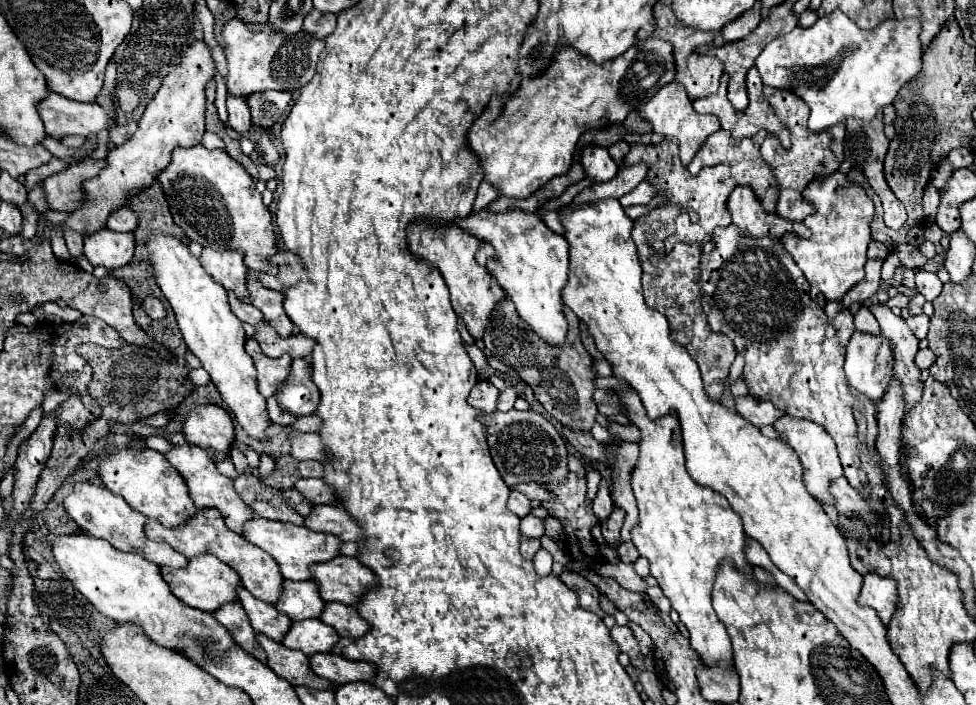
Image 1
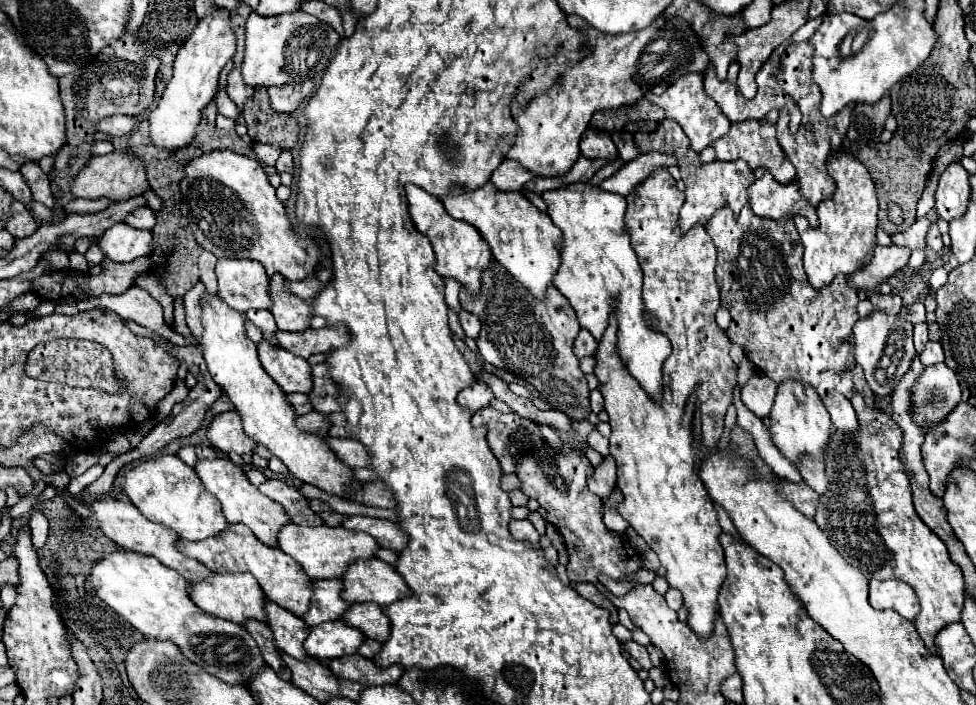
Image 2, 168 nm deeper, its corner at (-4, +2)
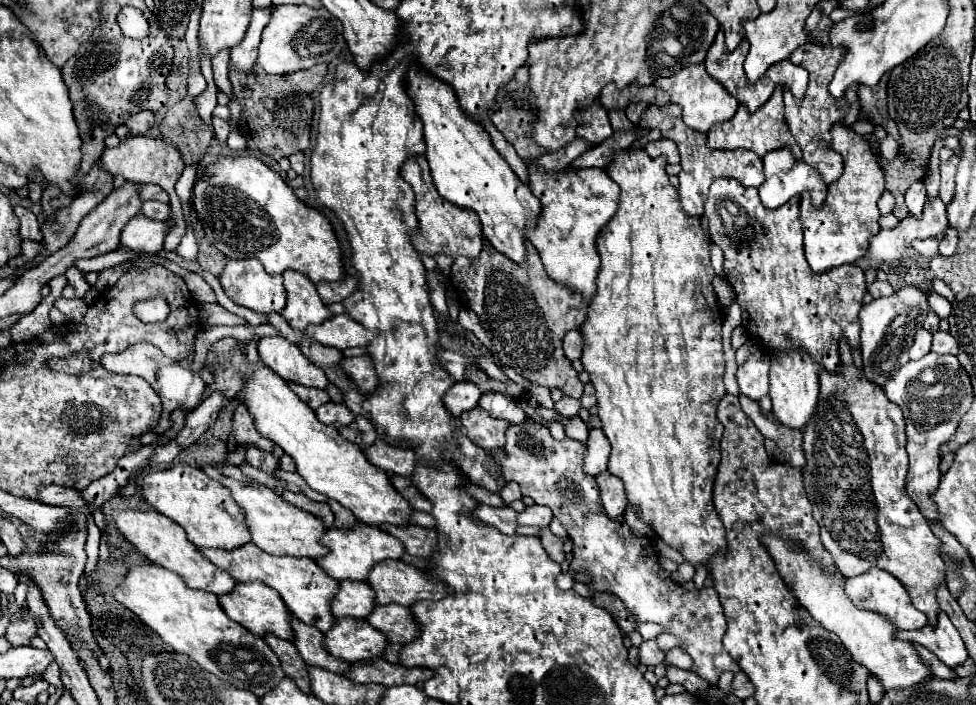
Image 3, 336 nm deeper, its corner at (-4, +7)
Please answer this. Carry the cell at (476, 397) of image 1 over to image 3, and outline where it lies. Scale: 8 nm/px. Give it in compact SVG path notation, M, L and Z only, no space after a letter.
M456 381L444 395L444 405L446 409L458 419L462 411L466 409L474 409L478 405L480 399L480 389L470 383L470 381Z

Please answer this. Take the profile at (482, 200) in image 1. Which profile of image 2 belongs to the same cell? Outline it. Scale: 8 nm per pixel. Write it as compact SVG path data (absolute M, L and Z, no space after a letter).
M502 160L500 166L492 172L492 184L496 190L500 192L520 192L524 188L524 184L530 180L530 174L526 174L522 170L522 166L518 166L518 162L506 162Z

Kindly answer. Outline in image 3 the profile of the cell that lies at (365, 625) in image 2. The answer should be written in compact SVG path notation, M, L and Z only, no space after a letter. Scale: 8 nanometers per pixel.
M390 603L380 605L368 617L368 623L382 631L388 643L410 643L420 635L420 625L414 621L408 607Z

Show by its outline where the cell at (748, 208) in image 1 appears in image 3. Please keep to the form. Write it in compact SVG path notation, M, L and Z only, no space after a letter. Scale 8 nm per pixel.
M790 147L766 153L766 157L764 157L764 173L766 173L766 181L758 187L758 191L760 191L762 205L768 207L768 209L778 209L788 199L792 199L794 195L802 195L802 193L810 193L812 205L816 205L816 207L820 207L824 203L824 199L826 199L828 185L824 183L824 179L818 173L818 169L810 167L802 159L796 161L794 155L792 155L792 151L790 151Z

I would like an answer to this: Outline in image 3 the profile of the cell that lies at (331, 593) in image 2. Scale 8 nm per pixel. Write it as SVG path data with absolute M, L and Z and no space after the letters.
M340 581L340 591L332 601L334 617L354 617L366 619L374 609L374 591L368 583L360 581Z

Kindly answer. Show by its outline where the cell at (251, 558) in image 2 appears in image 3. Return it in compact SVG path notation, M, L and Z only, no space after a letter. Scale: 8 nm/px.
M254 543L242 545L234 551L224 551L224 549L204 549L202 555L206 555L216 567L228 571L238 583L250 583L250 581L260 581L280 593L284 599L286 607L294 617L298 617L306 625L314 625L322 633L328 633L336 623L330 603L334 595L338 593L338 581L334 581L314 559L304 559L304 557L276 557L268 555Z

